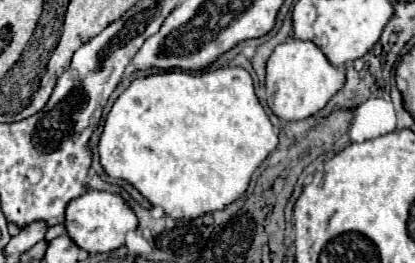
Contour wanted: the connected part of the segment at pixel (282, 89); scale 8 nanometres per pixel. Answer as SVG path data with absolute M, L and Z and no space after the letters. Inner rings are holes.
M289 39L273 49L265 65L265 93L269 109L283 121L301 121L321 111L325 103L341 89L345 73L337 71L317 45L311 41Z

